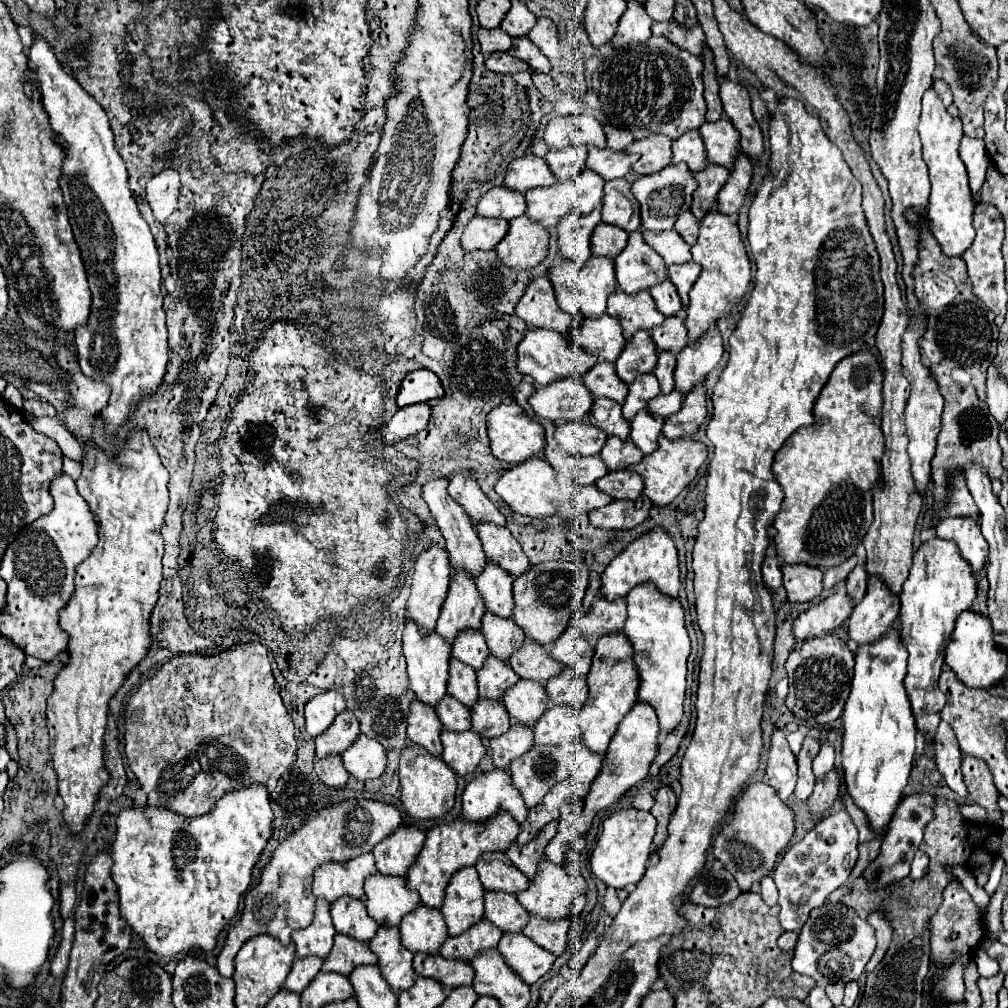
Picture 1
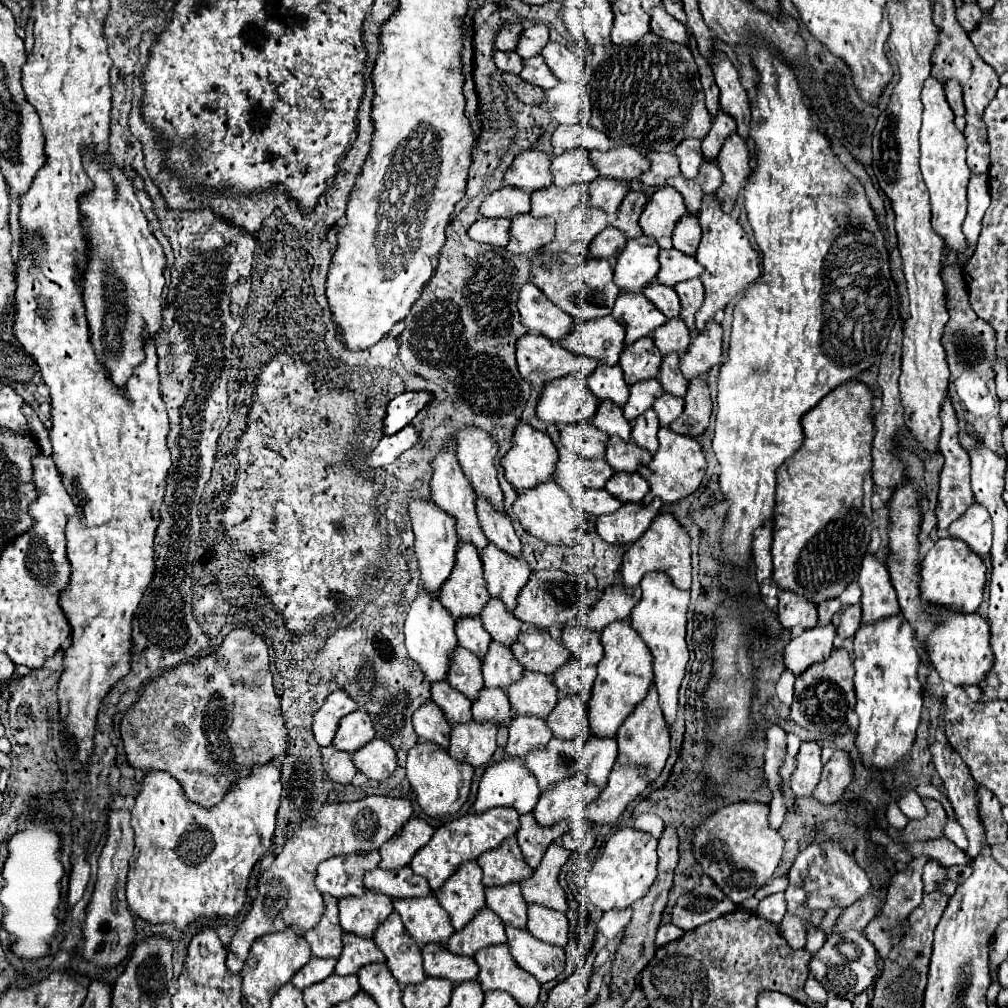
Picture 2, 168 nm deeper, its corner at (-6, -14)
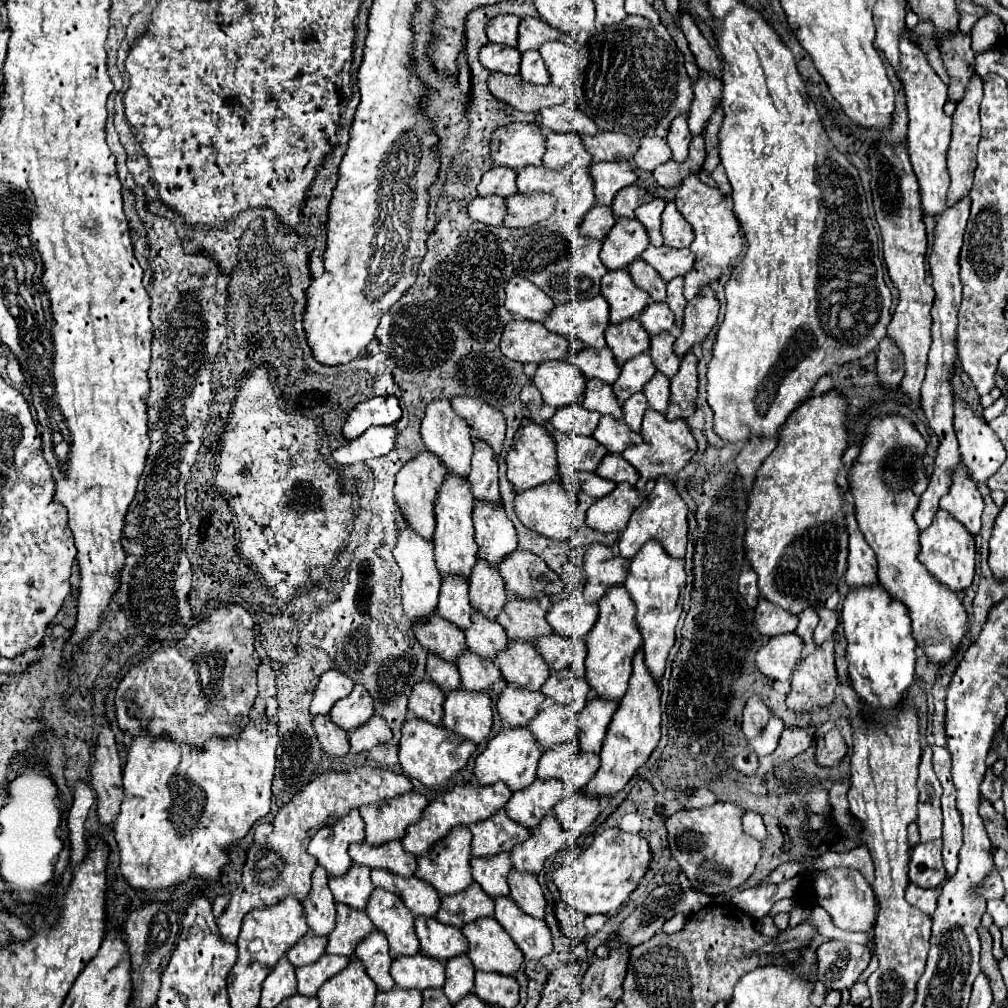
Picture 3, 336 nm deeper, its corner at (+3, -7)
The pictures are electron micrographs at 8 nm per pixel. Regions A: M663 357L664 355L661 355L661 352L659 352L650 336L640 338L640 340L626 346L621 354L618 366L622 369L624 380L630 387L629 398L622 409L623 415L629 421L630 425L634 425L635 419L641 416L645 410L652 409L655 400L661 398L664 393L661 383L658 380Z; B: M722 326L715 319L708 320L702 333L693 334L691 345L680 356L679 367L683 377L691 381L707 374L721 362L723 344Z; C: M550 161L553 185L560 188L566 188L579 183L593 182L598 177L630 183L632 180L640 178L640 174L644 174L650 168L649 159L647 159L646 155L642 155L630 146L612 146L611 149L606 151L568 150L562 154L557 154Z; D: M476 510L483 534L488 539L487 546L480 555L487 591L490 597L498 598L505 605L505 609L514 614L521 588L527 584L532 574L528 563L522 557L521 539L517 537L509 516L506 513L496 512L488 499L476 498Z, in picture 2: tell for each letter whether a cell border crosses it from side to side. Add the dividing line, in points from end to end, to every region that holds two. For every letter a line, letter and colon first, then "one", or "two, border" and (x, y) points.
A: two, border (657, 378), (651, 377), (636, 381), (630, 387)
B: one
C: two, border (590, 151), (589, 159), (599, 176)
D: two, border (488, 541), (515, 557), (521, 557)

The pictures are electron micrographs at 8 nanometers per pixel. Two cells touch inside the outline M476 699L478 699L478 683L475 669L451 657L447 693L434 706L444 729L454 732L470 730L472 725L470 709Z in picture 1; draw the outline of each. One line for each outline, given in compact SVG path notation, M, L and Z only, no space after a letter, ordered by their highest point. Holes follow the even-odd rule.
M457 658L449 659L449 679L447 693L459 700L461 704L471 707L478 699L478 683L475 669Z
M444 694L443 698L434 707L439 715L439 721L444 725L444 729L454 732L464 732L464 730L471 729L471 710L451 694Z

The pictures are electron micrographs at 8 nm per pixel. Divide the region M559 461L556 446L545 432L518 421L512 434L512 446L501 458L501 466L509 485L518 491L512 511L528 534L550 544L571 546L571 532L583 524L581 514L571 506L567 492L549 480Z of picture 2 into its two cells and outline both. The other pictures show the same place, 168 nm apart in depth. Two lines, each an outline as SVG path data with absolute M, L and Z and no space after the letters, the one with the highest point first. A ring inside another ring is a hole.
M518 421L512 434L512 446L501 458L500 465L509 485L516 491L522 491L549 480L556 470L555 465L558 461L556 446L553 445L547 433L536 430L526 422Z
M547 480L533 488L518 491L518 496L512 505L512 511L528 534L550 544L571 546L571 532L583 524L583 518L571 506L567 492L559 484L555 484L553 480Z

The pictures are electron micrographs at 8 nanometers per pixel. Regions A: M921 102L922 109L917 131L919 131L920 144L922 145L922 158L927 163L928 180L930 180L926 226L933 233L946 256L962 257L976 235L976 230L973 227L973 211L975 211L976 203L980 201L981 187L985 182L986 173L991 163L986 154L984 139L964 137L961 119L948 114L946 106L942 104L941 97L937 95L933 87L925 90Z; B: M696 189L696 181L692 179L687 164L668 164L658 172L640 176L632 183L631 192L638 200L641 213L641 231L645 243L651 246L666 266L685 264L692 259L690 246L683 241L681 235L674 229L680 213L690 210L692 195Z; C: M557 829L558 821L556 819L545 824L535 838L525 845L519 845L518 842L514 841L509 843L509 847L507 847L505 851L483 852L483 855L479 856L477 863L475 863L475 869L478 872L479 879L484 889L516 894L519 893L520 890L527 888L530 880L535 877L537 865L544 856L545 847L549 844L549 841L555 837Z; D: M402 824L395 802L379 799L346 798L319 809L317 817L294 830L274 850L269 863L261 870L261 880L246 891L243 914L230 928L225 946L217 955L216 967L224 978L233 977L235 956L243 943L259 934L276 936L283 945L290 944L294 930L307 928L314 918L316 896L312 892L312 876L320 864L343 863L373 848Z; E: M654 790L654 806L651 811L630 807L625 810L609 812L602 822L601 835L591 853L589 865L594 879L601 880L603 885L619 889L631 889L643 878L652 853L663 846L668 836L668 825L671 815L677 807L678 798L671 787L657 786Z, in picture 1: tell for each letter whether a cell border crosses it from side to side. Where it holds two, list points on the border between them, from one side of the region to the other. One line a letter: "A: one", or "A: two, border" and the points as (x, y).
A: two, border (963, 136), (959, 143), (959, 157), (965, 166), (970, 196), (975, 203)
B: two, border (641, 229), (657, 231), (673, 229)
C: two, border (505, 851), (504, 853), (507, 858), (529, 880)
D: one
E: two, border (651, 811), (650, 813), (656, 820), (655, 833), (651, 844), (653, 851)

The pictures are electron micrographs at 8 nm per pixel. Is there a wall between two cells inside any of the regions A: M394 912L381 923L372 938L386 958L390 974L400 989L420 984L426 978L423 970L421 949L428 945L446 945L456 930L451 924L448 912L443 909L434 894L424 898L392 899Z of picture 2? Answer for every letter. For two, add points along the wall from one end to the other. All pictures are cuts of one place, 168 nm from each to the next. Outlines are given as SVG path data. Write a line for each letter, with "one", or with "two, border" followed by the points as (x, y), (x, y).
A: two, border (394, 910), (400, 917), (404, 929), (420, 949)

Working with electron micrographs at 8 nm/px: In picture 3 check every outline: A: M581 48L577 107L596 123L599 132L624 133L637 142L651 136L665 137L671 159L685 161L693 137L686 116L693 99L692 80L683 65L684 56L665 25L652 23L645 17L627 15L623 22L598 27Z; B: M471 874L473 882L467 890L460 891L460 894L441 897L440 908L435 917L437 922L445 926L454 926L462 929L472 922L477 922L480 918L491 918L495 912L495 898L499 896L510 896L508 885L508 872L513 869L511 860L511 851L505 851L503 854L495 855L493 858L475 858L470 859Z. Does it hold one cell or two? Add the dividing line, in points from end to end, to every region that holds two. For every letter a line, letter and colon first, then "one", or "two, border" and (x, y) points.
A: two, border (685, 115), (683, 113), (678, 114), (669, 123), (665, 137)
B: two, border (473, 882), (477, 882), (493, 899)

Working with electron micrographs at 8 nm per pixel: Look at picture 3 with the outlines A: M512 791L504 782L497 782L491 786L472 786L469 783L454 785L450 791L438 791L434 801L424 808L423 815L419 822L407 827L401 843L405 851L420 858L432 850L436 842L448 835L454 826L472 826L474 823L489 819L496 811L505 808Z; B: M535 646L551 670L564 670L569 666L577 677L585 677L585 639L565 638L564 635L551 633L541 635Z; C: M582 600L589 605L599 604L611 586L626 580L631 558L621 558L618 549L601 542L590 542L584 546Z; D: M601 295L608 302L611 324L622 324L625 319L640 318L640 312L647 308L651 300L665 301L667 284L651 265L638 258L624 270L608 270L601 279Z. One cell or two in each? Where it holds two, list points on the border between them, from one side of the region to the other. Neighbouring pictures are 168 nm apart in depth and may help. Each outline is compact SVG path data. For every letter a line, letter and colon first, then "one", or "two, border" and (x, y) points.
A: one
B: one
C: one
D: two, border (627, 268), (626, 270), (631, 279), (643, 288), (651, 299)

